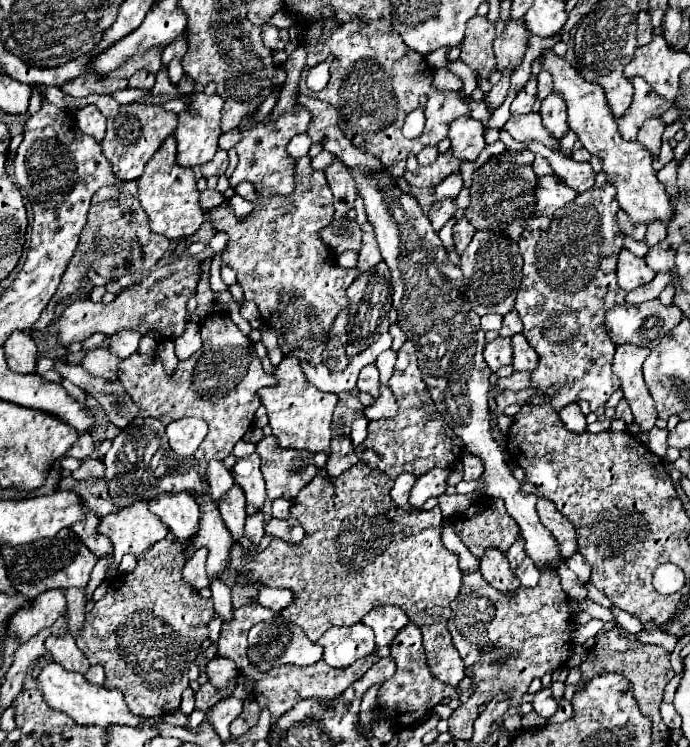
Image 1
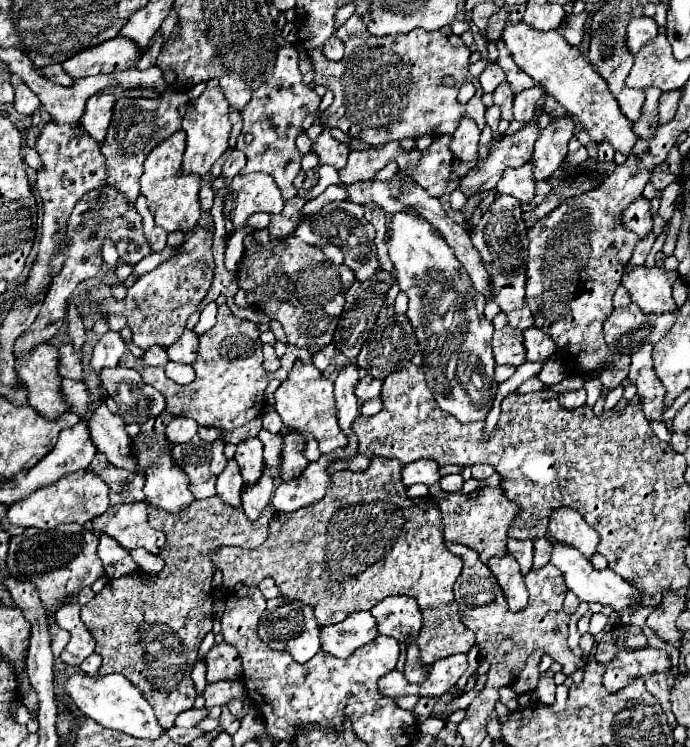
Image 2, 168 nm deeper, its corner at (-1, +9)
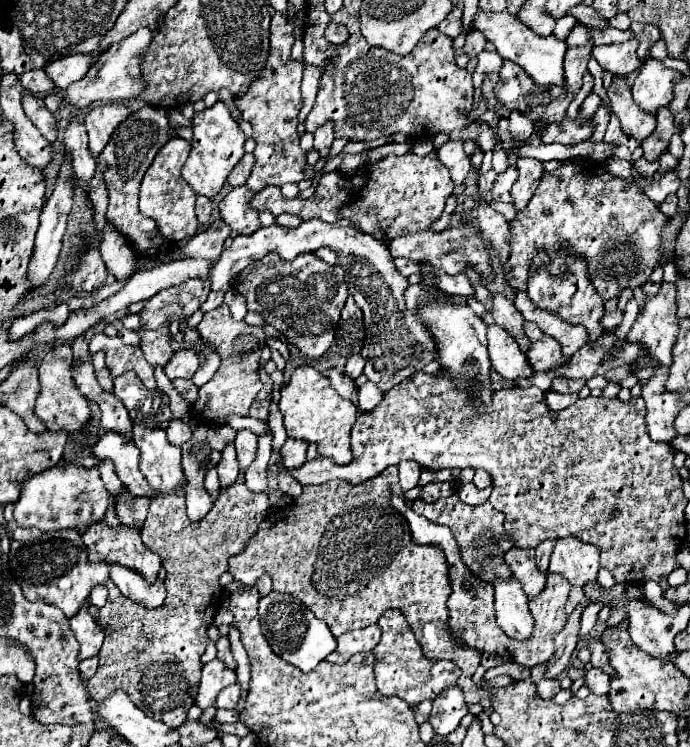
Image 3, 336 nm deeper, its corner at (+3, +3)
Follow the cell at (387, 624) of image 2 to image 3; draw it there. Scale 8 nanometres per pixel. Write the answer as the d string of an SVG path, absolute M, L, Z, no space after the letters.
M391 609L387 613L383 613L383 617L377 623L383 631L383 637L379 641L379 645L373 649L375 653L375 681L377 681L377 689L383 695L395 695L405 699L409 705L421 703L425 699L435 699L445 687L457 685L459 679L459 667L453 661L447 659L439 659L439 661L431 661L423 655L421 645L417 643L415 635L411 633L411 627L407 625L403 613L399 613L397 609Z

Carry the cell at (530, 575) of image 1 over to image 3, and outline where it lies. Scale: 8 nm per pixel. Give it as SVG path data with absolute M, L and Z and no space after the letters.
M547 539L547 541L543 541L543 543L535 549L539 569L547 571L547 565L549 565L549 559L551 559L551 553L553 553L553 547L555 547L555 541L553 541L553 539Z

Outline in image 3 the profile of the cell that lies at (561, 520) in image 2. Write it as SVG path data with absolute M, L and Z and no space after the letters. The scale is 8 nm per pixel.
M575 537L557 539L555 551L551 555L549 573L559 573L573 587L585 587L597 579L599 571L599 549L595 545L583 545Z

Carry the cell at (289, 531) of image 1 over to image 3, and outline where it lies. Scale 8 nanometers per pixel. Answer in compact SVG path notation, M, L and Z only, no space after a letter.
M235 483L227 487L217 499L217 503L213 505L211 513L203 521L199 521L199 525L191 525L187 521L183 493L161 495L151 501L147 521L141 529L141 538L147 549L151 549L163 559L163 567L167 571L167 579L165 579L167 599L161 607L147 609L123 597L117 585L111 579L107 579L105 587L109 589L109 597L107 597L107 605L99 609L97 623L103 627L111 627L113 633L105 637L103 647L99 651L99 669L87 683L87 691L93 701L101 703L103 699L107 699L111 693L119 689L125 691L129 699L145 715L151 715L151 719L159 719L173 729L177 729L187 719L187 711L191 705L195 705L195 693L199 687L199 677L203 667L201 655L209 641L207 627L223 599L223 587L219 585L219 577L227 571L229 557L243 551L243 545L257 533L257 527L265 519L269 507L271 505L265 493L253 493L243 483Z

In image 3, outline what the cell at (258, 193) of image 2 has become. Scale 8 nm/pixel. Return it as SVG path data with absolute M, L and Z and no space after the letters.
M435 151L425 157L419 157L415 153L403 157L387 155L377 163L365 163L355 175L351 173L343 177L339 171L321 175L317 191L309 199L283 199L279 187L267 187L253 197L251 207L259 211L269 209L273 215L291 213L303 221L311 217L319 217L327 223L347 219L351 225L355 225L355 229L369 233L381 243L389 243L399 235L415 233L435 223L441 217L445 201L453 193L453 187L455 185L451 181L449 169L439 161Z

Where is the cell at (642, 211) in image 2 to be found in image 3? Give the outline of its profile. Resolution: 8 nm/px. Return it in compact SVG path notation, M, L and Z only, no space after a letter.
M575 157L565 161L557 171L543 173L539 187L535 189L533 199L529 201L529 209L517 213L511 221L511 255L507 259L507 283L517 291L527 291L527 277L531 269L531 261L539 251L545 251L549 257L549 273L551 277L561 277L567 271L567 257L579 257L587 261L587 275L595 291L609 301L619 297L623 289L643 287L649 279L653 269L663 261L661 253L661 229L669 217L665 217L649 197L645 197L638 188L623 178L614 177L605 171L605 165L599 161L589 161L583 157Z

